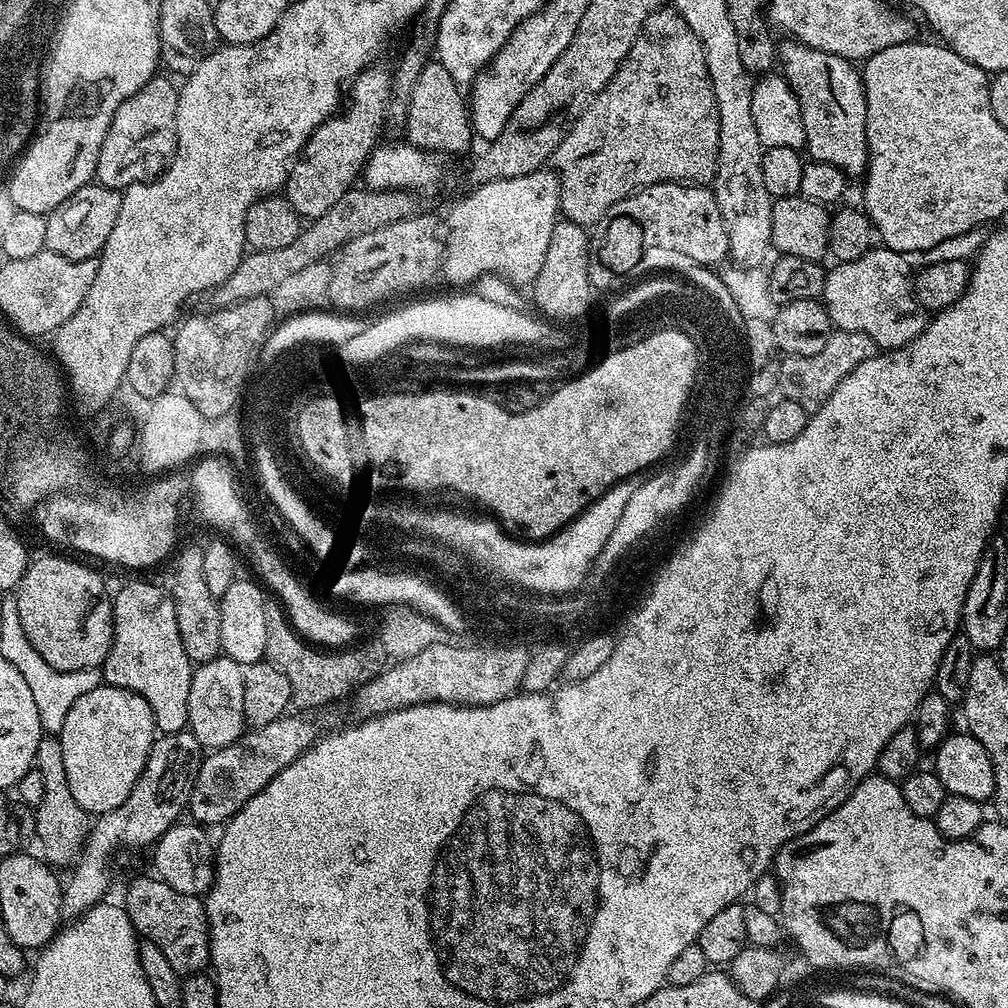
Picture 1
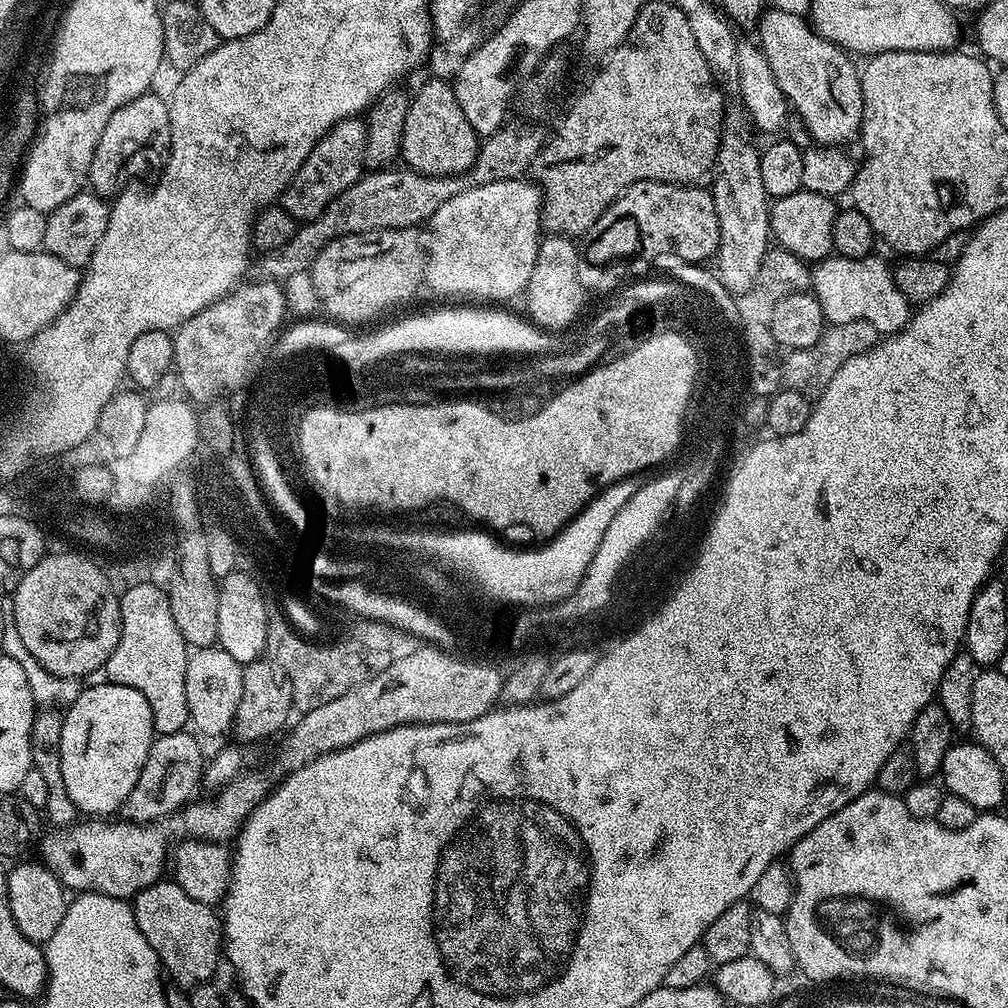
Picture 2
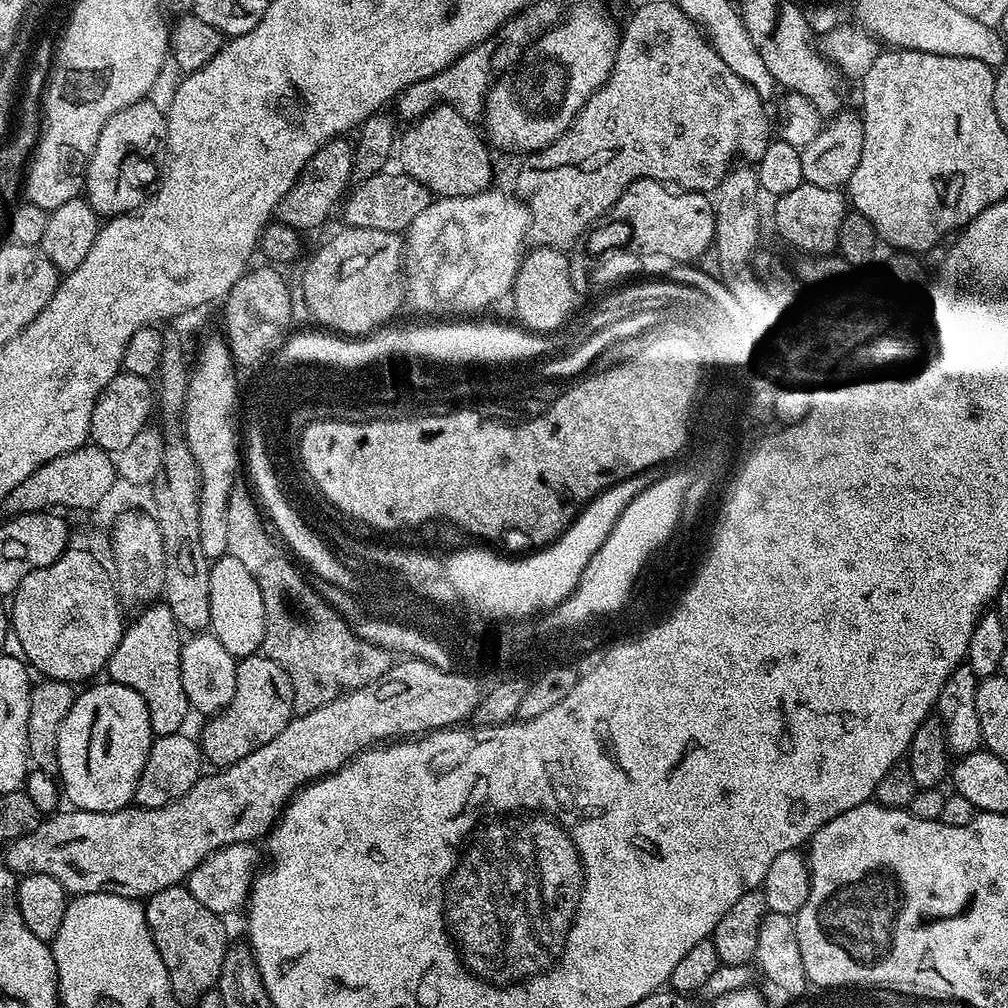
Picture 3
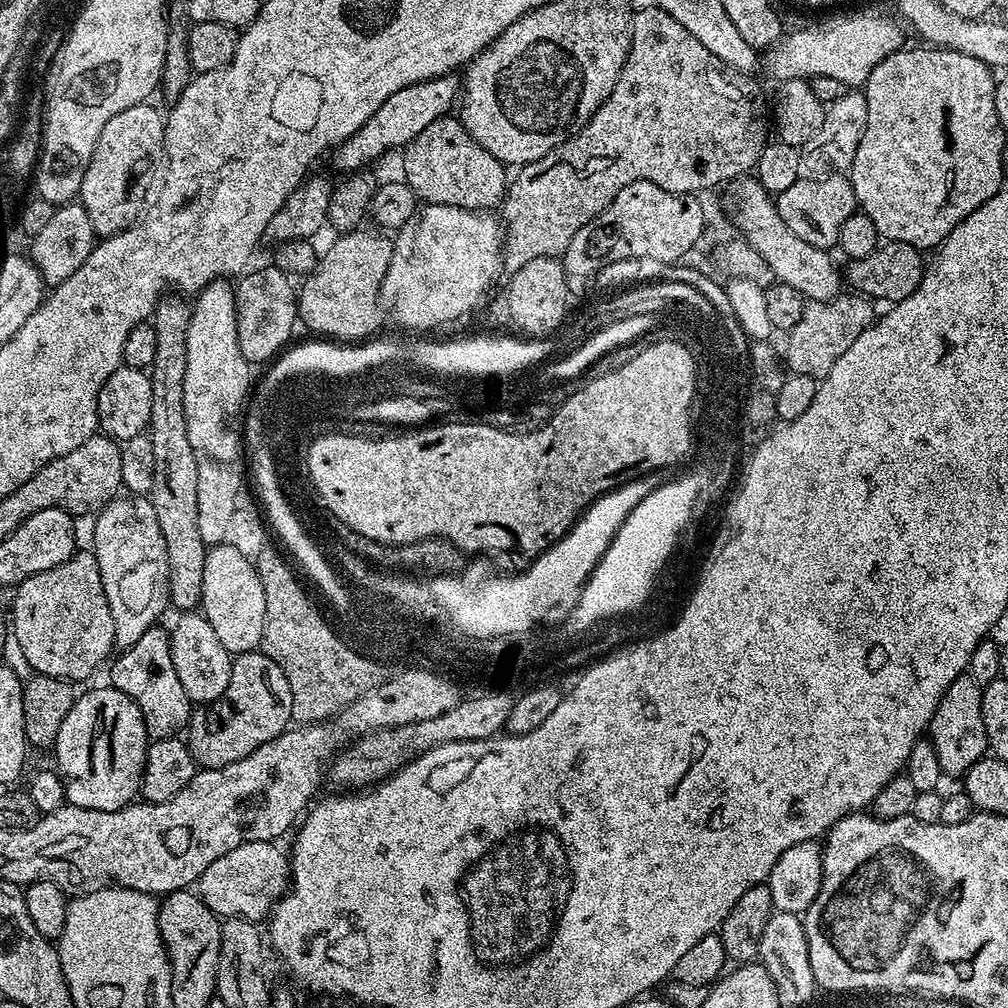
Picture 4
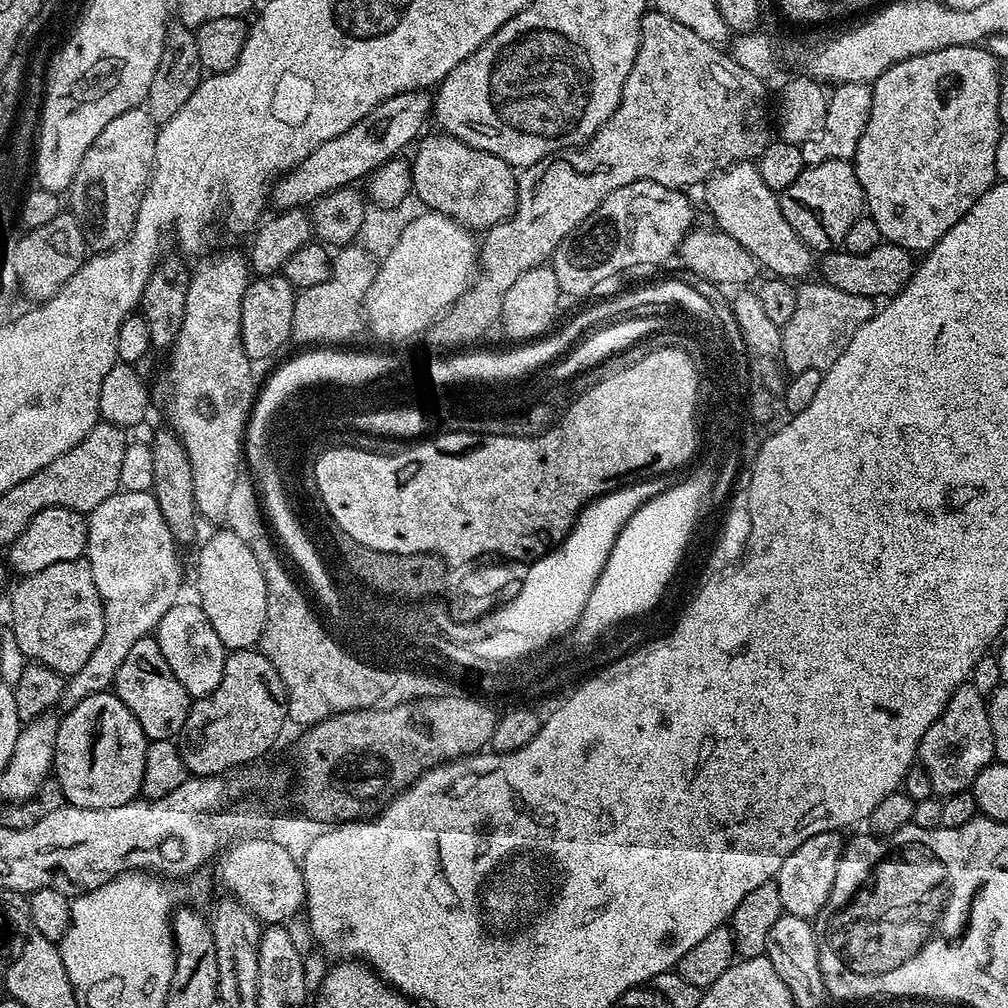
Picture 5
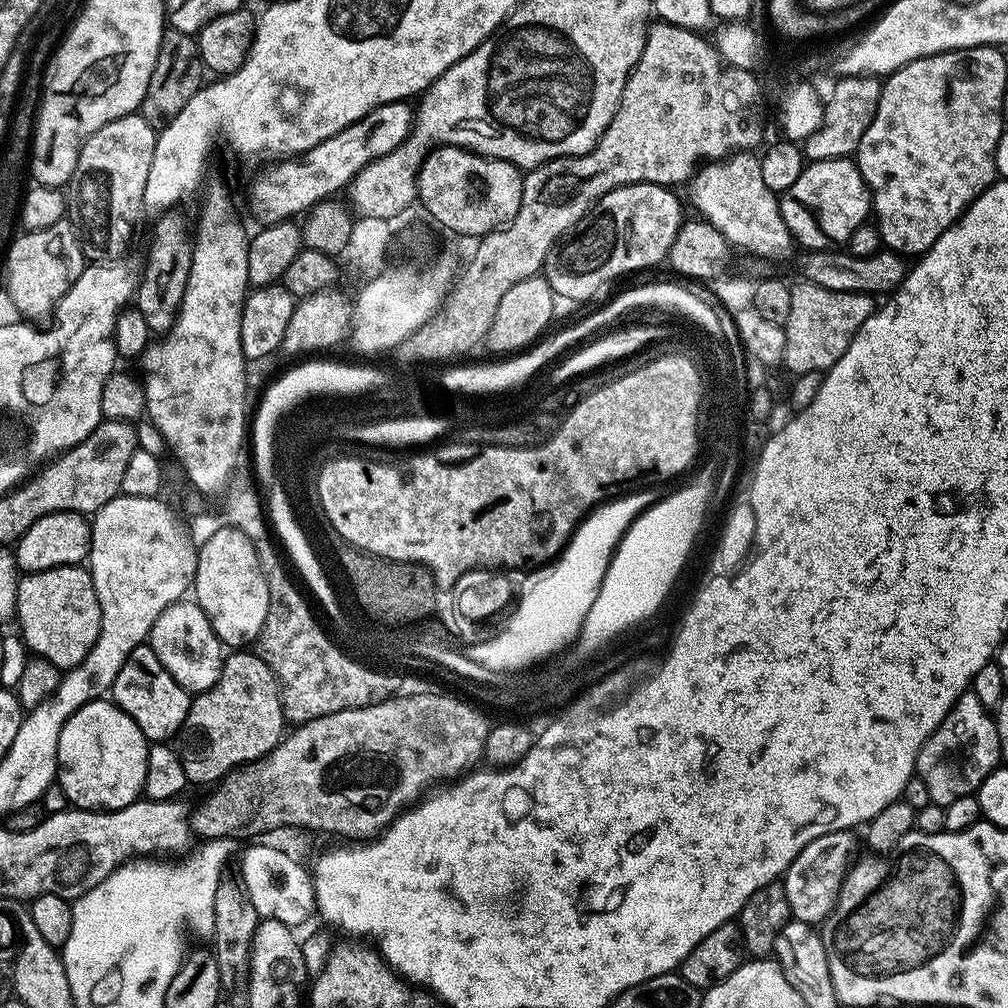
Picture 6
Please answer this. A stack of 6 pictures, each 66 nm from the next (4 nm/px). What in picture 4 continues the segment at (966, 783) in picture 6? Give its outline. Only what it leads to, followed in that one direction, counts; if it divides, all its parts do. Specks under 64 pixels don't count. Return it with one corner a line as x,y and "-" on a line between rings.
962,675
954,678
950,686
946,686
946,694
942,694
942,702
938,702
938,710
934,710
932,721
928,724
927,739
932,741
934,754
938,756
938,766
944,771
945,777
963,778
982,757
989,755
986,722
982,722
981,684
974,678

